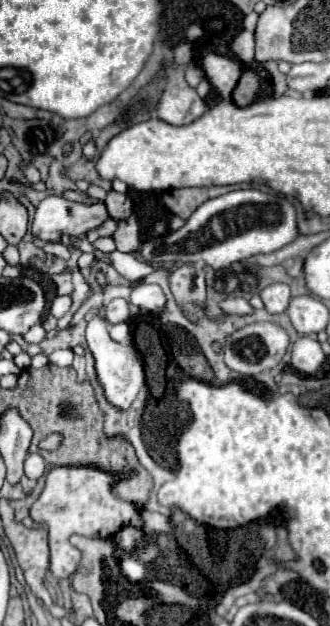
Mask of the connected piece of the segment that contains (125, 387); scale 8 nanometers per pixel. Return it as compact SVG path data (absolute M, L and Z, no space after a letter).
M99 311L87 325L87 345L95 357L95 369L99 375L99 381L105 389L105 397L109 403L113 403L119 409L127 409L133 399L137 397L139 389L145 383L145 373L143 373L143 365L139 359L137 351L129 351L125 349L121 343L115 343L109 335L109 321L105 319L103 311Z

